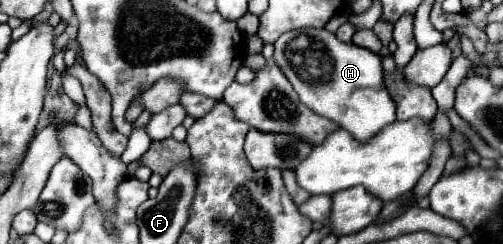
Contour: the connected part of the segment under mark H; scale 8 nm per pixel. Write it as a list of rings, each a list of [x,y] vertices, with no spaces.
[[[305,27],[283,33],[275,41],[273,59],[309,109],[339,123],[355,139],[367,141],[395,121],[395,103],[383,85],[383,67],[377,53],[343,43],[327,29]]]

